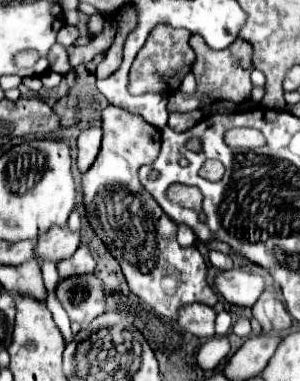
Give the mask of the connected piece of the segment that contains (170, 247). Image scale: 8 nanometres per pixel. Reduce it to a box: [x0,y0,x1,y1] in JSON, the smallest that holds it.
[82,106,218,320]

